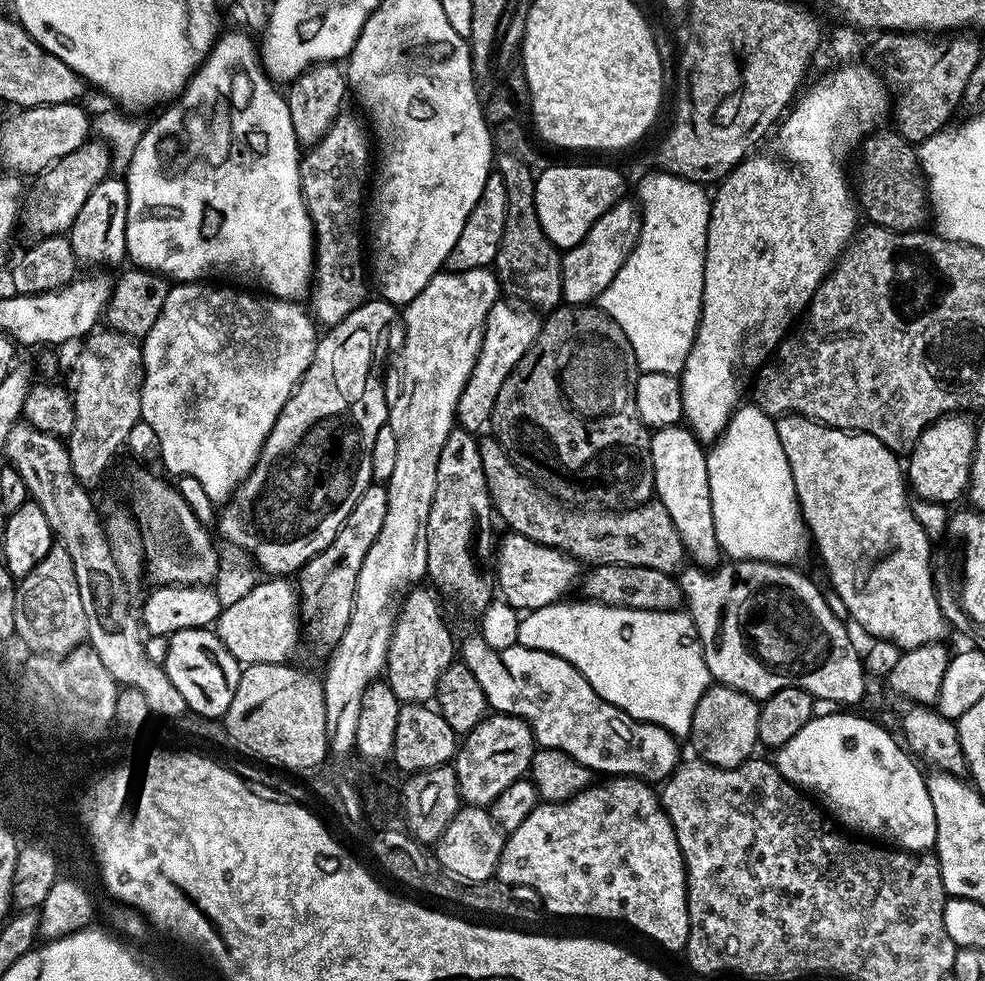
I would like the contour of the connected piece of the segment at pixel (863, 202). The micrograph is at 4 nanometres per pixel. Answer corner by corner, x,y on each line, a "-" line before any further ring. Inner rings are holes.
895,130
878,132
869,135
862,144
862,149
864,148
864,165
860,168
860,181
854,184
854,196
858,201
859,211
863,215
865,212
871,223
883,228
889,228
895,232
917,231
923,225
920,223
923,222
924,215
927,217
930,212
929,205
926,203
926,181
920,171
917,149
908,141
902,139
899,132

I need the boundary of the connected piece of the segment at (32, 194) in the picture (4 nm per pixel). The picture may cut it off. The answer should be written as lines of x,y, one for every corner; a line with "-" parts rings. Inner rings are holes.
89,139
78,150
66,154
51,168
44,169
35,177
32,189
27,189
22,200
22,228
32,235
32,238
44,236
59,236
67,233
78,218
78,210
82,210
86,198
90,198
90,190
107,179
112,167
107,143
99,139

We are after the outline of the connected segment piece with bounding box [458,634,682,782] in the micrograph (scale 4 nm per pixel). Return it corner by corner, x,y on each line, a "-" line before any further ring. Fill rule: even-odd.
473,634
459,641
458,656
470,674
478,678
478,686
482,686
482,694
488,699
488,708
493,713
522,718
531,726
532,736
539,747
562,750
582,762
582,766
591,768
593,773
607,774
609,777
634,776
645,782
663,782
681,763
677,737
662,726
634,718
618,706
606,702
574,665
554,654
537,648
523,648
518,643
510,648
492,648
483,636

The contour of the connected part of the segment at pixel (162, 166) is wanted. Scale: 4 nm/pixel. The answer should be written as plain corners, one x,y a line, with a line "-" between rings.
225,31
223,35
217,39
215,47
209,52
208,57
204,59
204,63
201,64
200,69
193,74
191,80
188,81
188,85
184,88
184,91
171,101
163,109
164,112
156,121
149,123
145,132
142,134
141,141
138,142
137,150
134,151
134,158
130,159
130,164
126,171
126,183
128,186
128,209
126,210
126,256
129,261
135,267
143,268
146,272
158,272
161,276
167,278
172,282
235,282
240,286
247,286
252,290
259,290
261,293
267,294
278,300
291,300
293,302
300,302
309,295
310,289
314,284
314,265
316,262
316,238
312,234
312,219
308,217
308,211
306,210
306,204
304,202
304,195
300,189
300,161
302,159
301,145
296,142
296,135
294,134
294,126
290,126
290,110
288,109
288,101
282,95
275,83
270,79
267,72
264,71
263,64
260,63
260,53
258,51
257,41
251,40
247,36
249,33
244,32
228,32

